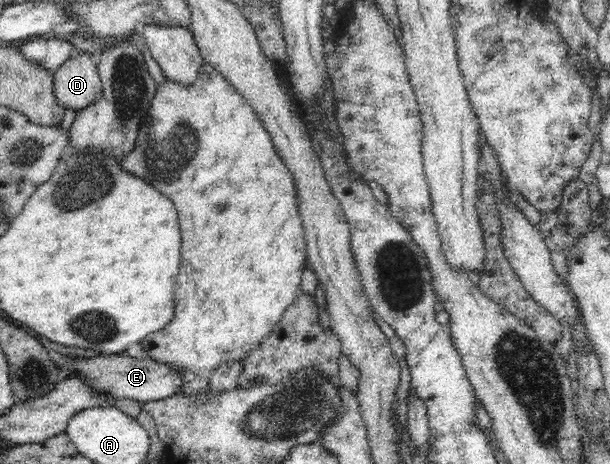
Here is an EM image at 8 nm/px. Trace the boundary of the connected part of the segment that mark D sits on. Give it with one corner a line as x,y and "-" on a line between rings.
79,52
76,58
68,59
58,71
54,71
56,103
67,110
80,111
97,102
103,90
96,60
90,53

